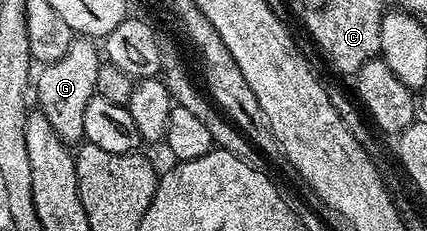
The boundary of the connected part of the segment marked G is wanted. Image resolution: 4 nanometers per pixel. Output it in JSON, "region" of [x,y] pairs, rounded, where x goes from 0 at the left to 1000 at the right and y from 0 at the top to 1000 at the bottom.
{"region":[[[206,160],[173,165],[157,229],[148,234],[136,260],[124,273],[103,277],[94,294],[96,329],[84,329],[82,342],[82,446],[87,411],[87,446],[94,494],[110,506],[110,524],[119,524],[124,567],[157,628],[180,628],[197,606],[194,576],[194,472],[204,472],[204,437],[213,437],[227,385],[227,338],[232,333],[232,299],[241,268],[239,225],[232,216],[230,190]]]}

